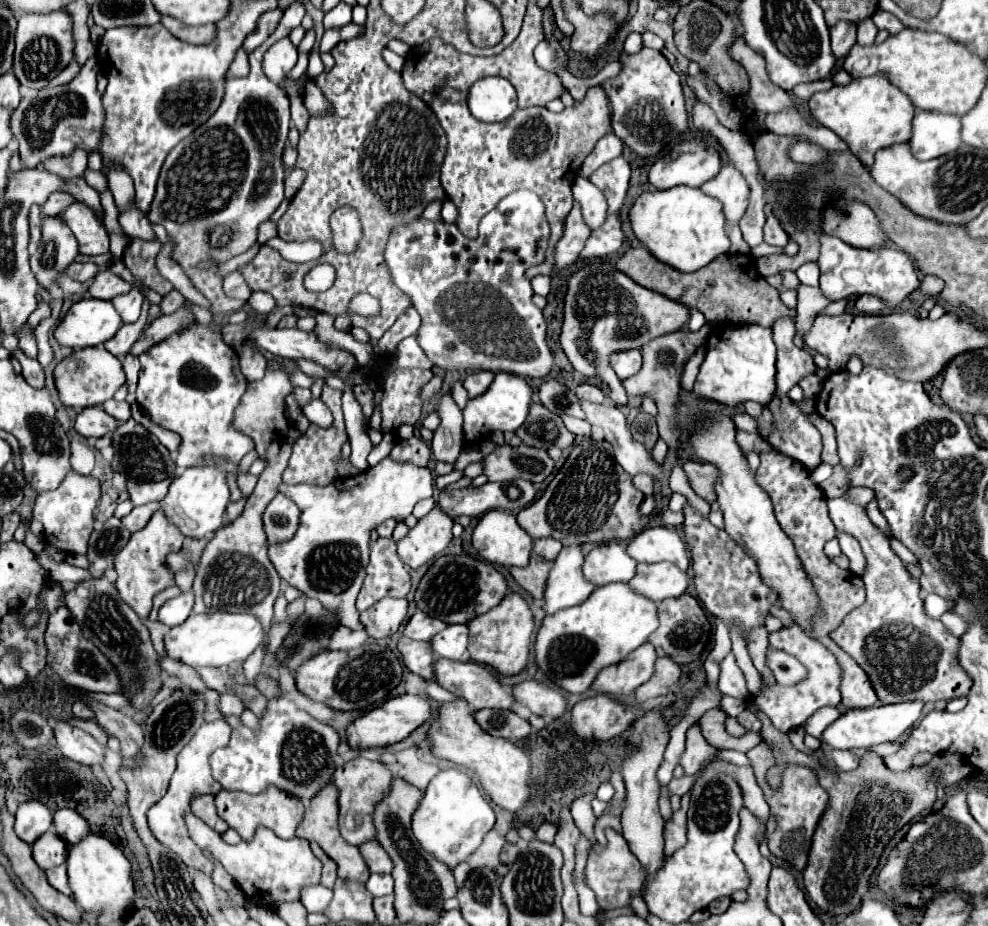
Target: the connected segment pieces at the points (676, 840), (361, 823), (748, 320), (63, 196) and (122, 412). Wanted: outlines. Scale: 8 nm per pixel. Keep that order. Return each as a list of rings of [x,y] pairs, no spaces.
[[[686,792],[682,796],[680,802],[680,810],[674,810],[670,820],[664,822],[664,854],[674,854],[674,850],[678,850],[684,842],[686,842],[686,810],[688,810],[688,802],[690,802],[690,792]]]
[[[358,756],[350,762],[346,762],[344,766],[336,768],[334,772],[334,782],[340,788],[340,834],[348,844],[362,844],[366,840],[374,838],[374,822],[372,822],[372,810],[376,808],[376,802],[386,794],[390,782],[392,782],[392,774],[386,768],[384,762],[380,760],[368,760],[364,756]]]
[[[644,246],[630,248],[620,256],[616,262],[616,268],[624,272],[628,278],[632,278],[636,284],[660,292],[668,296],[670,300],[682,302],[690,308],[700,310],[708,322],[720,320],[720,322],[734,322],[734,324],[760,324],[760,326],[772,326],[778,316],[796,316],[794,310],[786,308],[780,302],[778,290],[772,288],[754,266],[754,258],[750,254],[720,254],[714,258],[708,266],[696,270],[696,272],[680,272],[672,266],[666,266],[652,258]]]
[[[54,192],[42,206],[42,214],[60,214],[60,210],[74,204],[74,196],[68,192]]]
[[[110,398],[110,400],[106,400],[106,402],[102,404],[102,408],[104,408],[110,416],[114,416],[118,422],[126,422],[126,420],[130,418],[130,404],[128,404],[128,402],[116,402],[114,398]]]

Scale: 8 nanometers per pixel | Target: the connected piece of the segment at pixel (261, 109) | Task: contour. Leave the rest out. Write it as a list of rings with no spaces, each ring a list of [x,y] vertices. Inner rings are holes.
[[[300,2],[292,4],[284,10],[284,16],[274,30],[274,34],[250,54],[250,74],[246,78],[228,78],[226,80],[226,94],[216,110],[216,114],[190,136],[186,136],[180,144],[172,148],[166,156],[164,166],[160,170],[160,178],[156,184],[156,194],[150,204],[148,220],[152,224],[162,224],[172,238],[172,260],[176,260],[194,288],[210,300],[210,314],[220,316],[228,312],[236,312],[244,308],[244,300],[236,300],[224,294],[222,278],[218,274],[218,266],[256,244],[258,226],[266,222],[274,210],[284,200],[284,164],[282,152],[288,140],[288,126],[290,126],[290,100],[286,92],[270,82],[262,72],[262,56],[264,52],[278,42],[280,38],[288,36],[292,28],[300,26],[304,18],[304,6]],[[212,262],[210,268],[198,270],[198,264]]]

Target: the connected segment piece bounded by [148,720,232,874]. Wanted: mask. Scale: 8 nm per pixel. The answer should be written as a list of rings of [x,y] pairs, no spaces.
[[[214,720],[214,722],[206,722],[196,736],[182,748],[182,752],[178,754],[178,768],[170,780],[168,792],[148,810],[148,826],[154,834],[154,838],[168,846],[172,852],[176,852],[184,864],[202,870],[204,874],[212,874],[214,864],[200,852],[200,848],[190,840],[188,836],[188,828],[184,824],[184,812],[190,810],[190,798],[194,794],[216,794],[220,790],[220,784],[212,778],[212,768],[210,768],[210,754],[216,748],[222,748],[228,744],[230,740],[230,732],[232,728],[224,722],[224,720]]]

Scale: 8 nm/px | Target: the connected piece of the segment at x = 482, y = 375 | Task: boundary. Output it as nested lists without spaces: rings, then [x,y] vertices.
[[[472,372],[464,378],[464,388],[468,390],[468,396],[480,396],[484,394],[484,390],[488,390],[488,386],[492,384],[494,374],[492,372]]]

